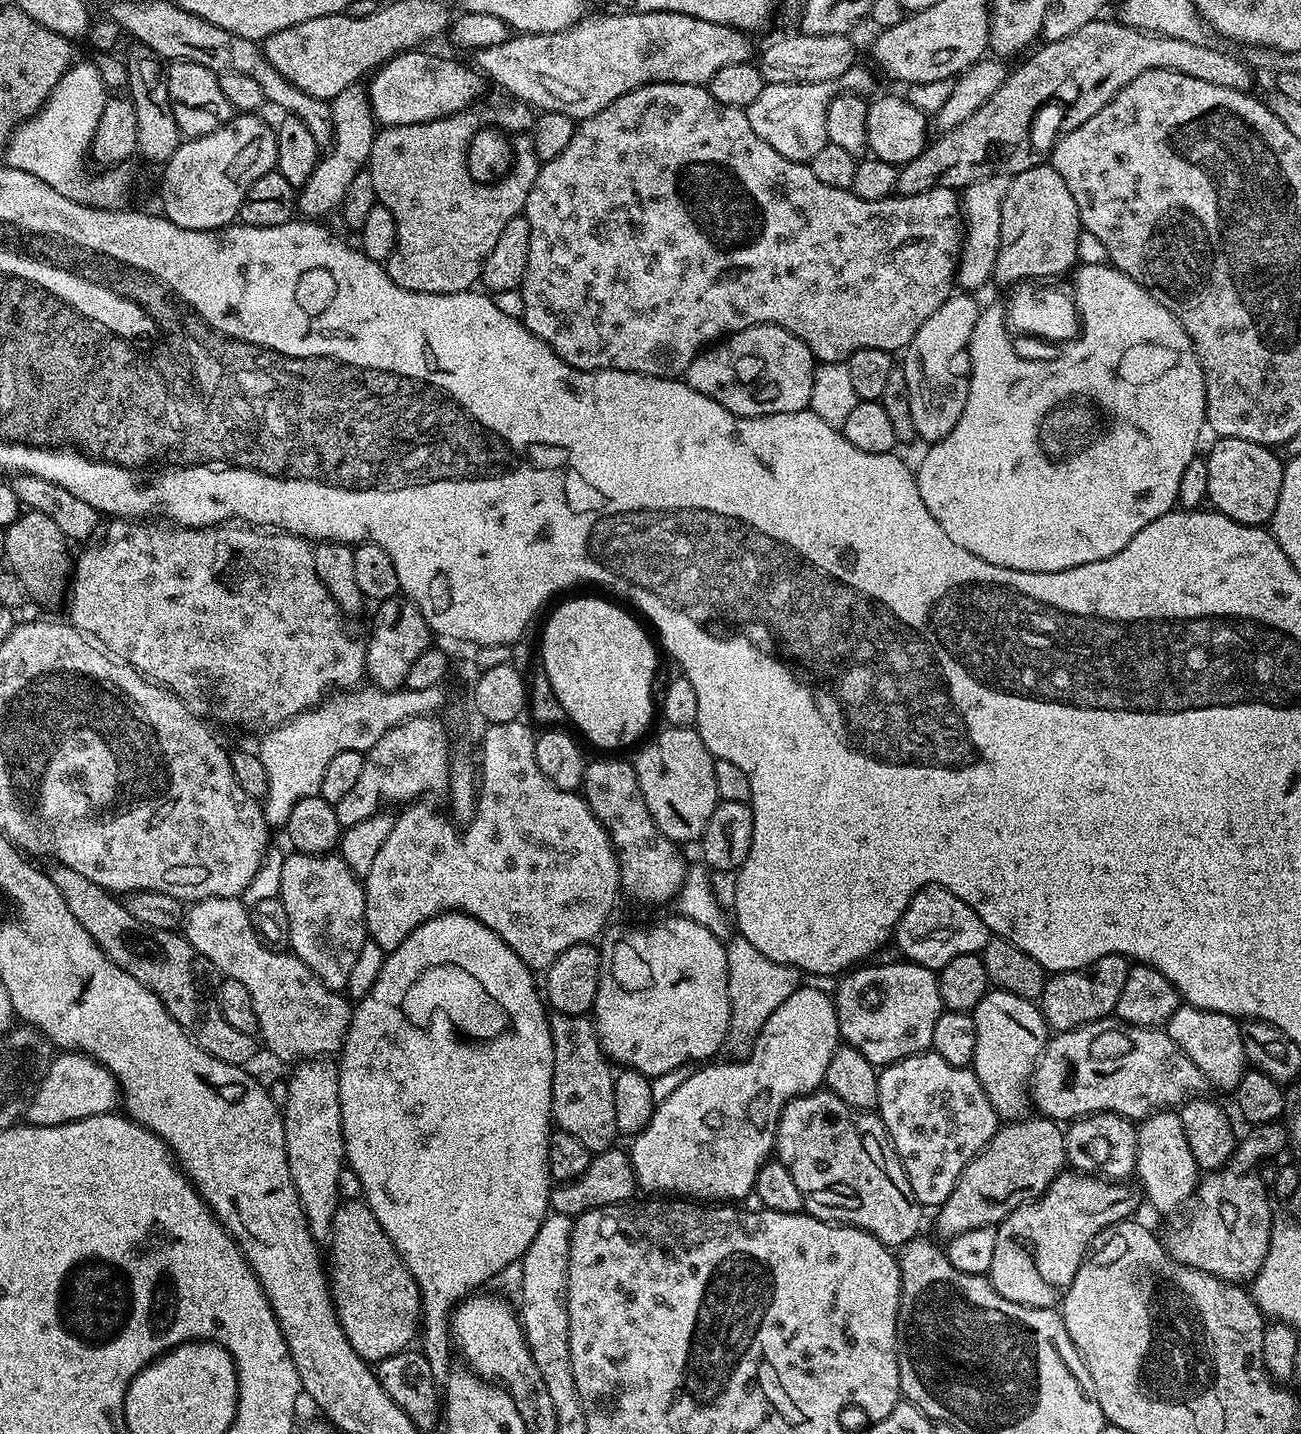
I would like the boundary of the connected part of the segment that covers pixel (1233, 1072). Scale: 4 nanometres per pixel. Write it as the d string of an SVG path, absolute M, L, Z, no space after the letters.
M1181 1003L1178 1010L1168 1019L1166 1031L1169 1038L1202 1070L1205 1081L1228 1094L1235 1093L1238 1082L1242 1082L1246 1069L1249 1067L1246 1050L1242 1046L1240 1033L1241 1021L1234 1016L1227 1016L1214 1010L1202 1010L1192 1004Z

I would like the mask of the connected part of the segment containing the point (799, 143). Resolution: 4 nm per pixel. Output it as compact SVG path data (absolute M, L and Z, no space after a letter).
M830 80L813 84L765 83L762 94L758 94L746 110L750 127L758 138L762 138L762 142L774 146L774 150L786 159L810 162L814 154L818 154L818 150L829 142L826 132L827 107L837 93L837 85Z

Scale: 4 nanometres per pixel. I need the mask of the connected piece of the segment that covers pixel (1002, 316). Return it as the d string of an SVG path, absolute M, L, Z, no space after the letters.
M1111 263L1080 264L1077 269L1074 301L1076 311L1082 317L1082 327L1079 329L1079 335L1064 348L1068 349L1061 356L1054 357L1053 360L1027 360L1026 357L1019 356L1015 346L1012 345L1011 338L1008 337L1010 328L1006 323L1005 305L1002 303L1002 305L992 304L989 308L987 306L981 307L978 322L974 322L974 334L970 334L970 342L968 343L968 361L972 370L968 377L968 397L966 398L966 406L962 410L962 418L958 418L958 426L954 426L954 430L950 430L950 434L946 434L946 438L935 441L929 447L932 449L921 458L920 468L915 469L918 494L922 494L922 502L926 502L926 510L930 510L934 522L938 522L938 526L942 526L946 538L950 538L950 542L962 546L962 550L970 550L970 554L974 554L994 566L1022 570L1023 572L1057 572L1058 570L1070 570L1074 566L1086 566L1086 562L1102 562L1102 558L1110 558L1114 554L1118 554L1118 550L1122 550L1122 546L1126 546L1126 542L1130 542L1130 538L1134 538L1134 534L1138 534L1138 530L1142 530L1142 526L1150 526L1150 522L1154 522L1154 518L1162 518L1162 514L1173 511L1177 507L1178 481L1182 479L1182 470L1186 470L1186 466L1190 466L1190 462L1197 459L1196 443L1200 440L1200 431L1205 431L1206 428L1204 371L1198 362L1196 351L1192 349L1191 338L1186 334L1184 327L1176 321L1174 314L1170 314L1170 310L1166 310L1166 306L1154 302L1154 298L1150 298L1148 291L1142 286L1138 286L1138 282L1134 282L1134 278L1122 274L1118 269L1112 267Z

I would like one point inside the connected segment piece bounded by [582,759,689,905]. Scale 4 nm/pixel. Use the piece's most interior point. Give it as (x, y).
(652, 870)

